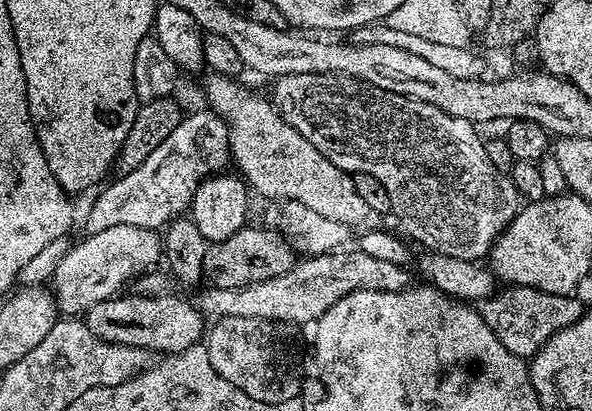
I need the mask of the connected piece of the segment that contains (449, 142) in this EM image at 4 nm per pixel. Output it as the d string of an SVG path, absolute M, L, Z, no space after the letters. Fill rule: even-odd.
M292 74L277 77L273 84L272 100L282 117L304 134L332 166L340 166L340 170L351 174L372 174L372 178L379 180L380 186L388 190L392 216L416 243L423 244L423 249L439 256L478 262L513 222L520 207L519 193L509 175L498 173L492 166L485 153L483 137L478 137L479 129L471 121L347 76Z

